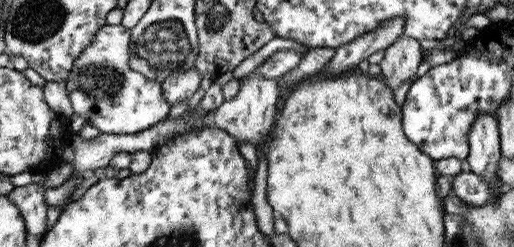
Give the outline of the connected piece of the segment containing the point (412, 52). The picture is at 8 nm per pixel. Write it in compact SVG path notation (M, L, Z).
M399 37L385 49L385 56L379 63L383 82L390 86L391 90L395 90L407 80L412 80L421 60L425 58L423 51L419 40L413 37Z

